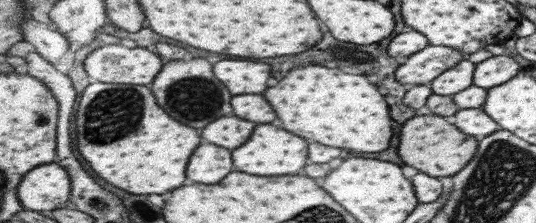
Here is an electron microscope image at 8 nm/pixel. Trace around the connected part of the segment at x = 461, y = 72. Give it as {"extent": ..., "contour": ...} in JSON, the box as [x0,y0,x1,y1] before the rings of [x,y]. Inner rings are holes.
{"extent":[430,58,476,96],"contour":[[[467,58],[462,60],[460,64],[456,64],[454,68],[450,68],[434,79],[430,85],[434,89],[434,93],[444,96],[458,95],[459,92],[466,90],[475,85],[476,66],[474,60]]]}

